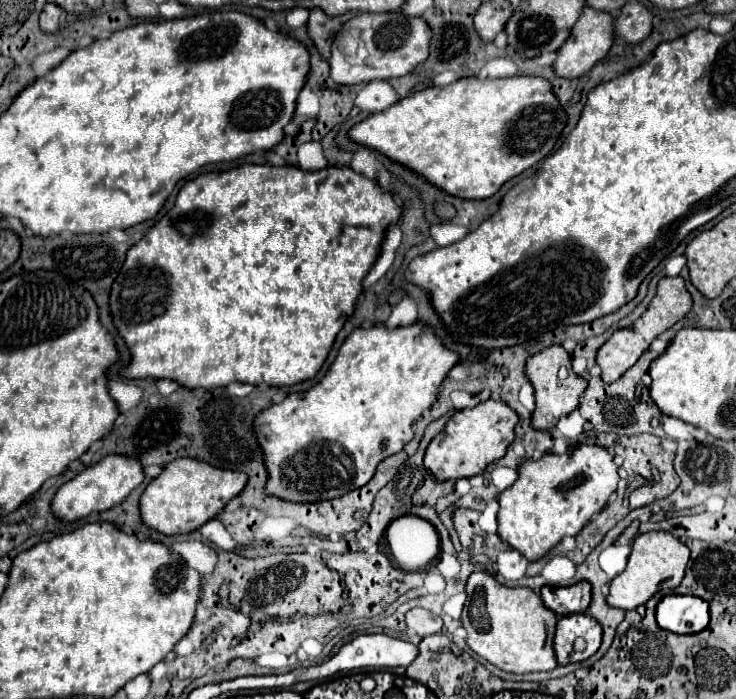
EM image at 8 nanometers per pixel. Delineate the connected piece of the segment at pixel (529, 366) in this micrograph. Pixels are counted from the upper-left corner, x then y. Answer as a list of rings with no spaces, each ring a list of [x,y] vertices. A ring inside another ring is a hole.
[[[558,344],[550,346],[550,348],[544,348],[542,352],[530,356],[526,360],[526,374],[528,374],[528,378],[534,386],[534,396],[536,396],[536,410],[532,414],[532,426],[534,428],[540,428],[540,430],[554,428],[562,416],[574,412],[580,404],[580,396],[584,394],[584,388],[588,386],[588,382],[582,376],[574,374],[572,370],[570,370],[570,376],[566,380],[560,380],[558,370],[562,366],[572,368],[570,366],[570,354]]]

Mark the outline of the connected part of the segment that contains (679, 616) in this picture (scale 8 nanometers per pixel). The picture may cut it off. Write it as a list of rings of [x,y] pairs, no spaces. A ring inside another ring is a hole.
[[[664,596],[656,608],[658,626],[674,634],[698,634],[708,628],[708,604],[696,596]]]

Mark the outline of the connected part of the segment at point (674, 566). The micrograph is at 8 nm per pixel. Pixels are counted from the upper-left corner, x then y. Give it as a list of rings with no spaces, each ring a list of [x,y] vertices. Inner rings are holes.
[[[646,532],[646,534],[638,534],[634,538],[634,542],[632,542],[632,554],[628,558],[626,570],[622,574],[618,574],[610,582],[608,604],[614,606],[614,608],[632,610],[632,608],[638,608],[640,604],[648,602],[660,590],[660,586],[666,580],[668,580],[668,588],[680,586],[680,582],[682,582],[682,578],[686,574],[688,560],[690,560],[688,546],[682,544],[670,532]]]

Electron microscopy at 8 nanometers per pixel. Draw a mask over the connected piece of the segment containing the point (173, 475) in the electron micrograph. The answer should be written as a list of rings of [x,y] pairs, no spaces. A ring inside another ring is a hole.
[[[172,460],[164,466],[162,474],[146,486],[140,498],[142,520],[146,526],[168,536],[188,534],[192,530],[198,530],[208,520],[216,518],[224,510],[224,506],[244,490],[246,482],[248,476],[244,476],[244,472],[212,468],[202,460]]]

